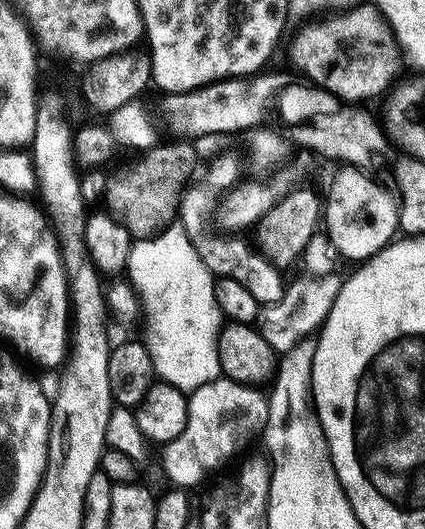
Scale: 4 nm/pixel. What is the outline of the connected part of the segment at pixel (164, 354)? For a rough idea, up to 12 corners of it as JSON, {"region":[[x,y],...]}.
{"region":[[183,224],[134,240],[156,376],[220,378],[216,276]]}

